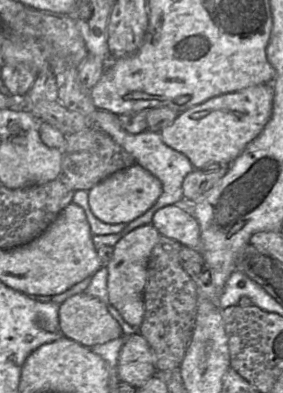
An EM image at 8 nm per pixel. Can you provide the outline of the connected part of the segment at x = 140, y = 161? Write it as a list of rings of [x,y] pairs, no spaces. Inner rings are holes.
[[[96,110],[92,114],[94,126],[107,133],[117,144],[122,146],[129,154],[131,154],[135,163],[152,173],[162,183],[162,193],[156,203],[137,219],[126,224],[121,231],[121,238],[133,231],[134,229],[151,224],[154,214],[167,205],[184,205],[183,197],[183,180],[191,171],[194,170],[190,160],[182,153],[167,146],[158,132],[143,131],[139,134],[131,134],[124,130],[121,126],[119,115],[106,110]]]

